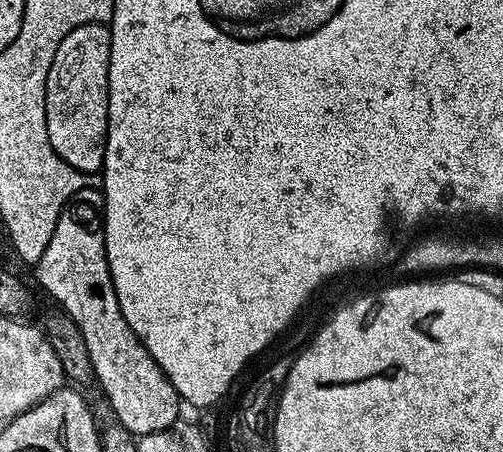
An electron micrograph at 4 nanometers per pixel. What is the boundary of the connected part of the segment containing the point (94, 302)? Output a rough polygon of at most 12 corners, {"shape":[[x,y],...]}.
{"shape":[[103,191],[64,208],[34,267],[76,322],[130,434],[176,425],[179,393],[117,304]]}

